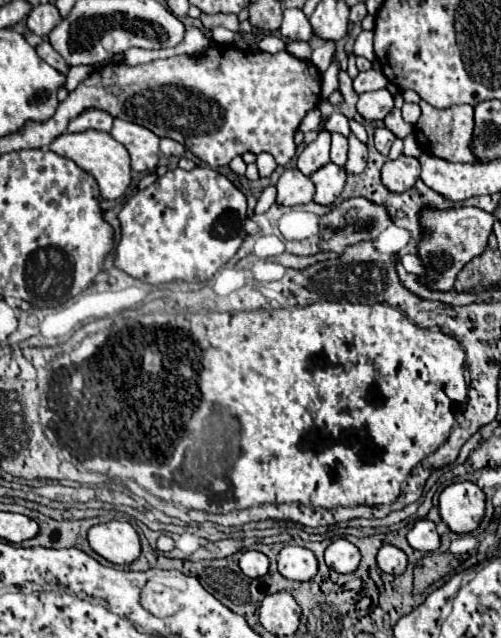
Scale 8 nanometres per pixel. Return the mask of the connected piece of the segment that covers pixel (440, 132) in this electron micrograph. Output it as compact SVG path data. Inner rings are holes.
M419 101L419 107L421 107L421 117L415 125L415 135L421 149L429 155L435 155L451 163L473 163L475 157L469 149L471 135L473 135L473 107L459 105L449 109L435 109L427 101Z

